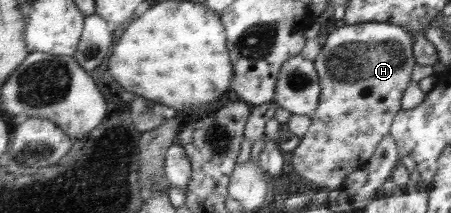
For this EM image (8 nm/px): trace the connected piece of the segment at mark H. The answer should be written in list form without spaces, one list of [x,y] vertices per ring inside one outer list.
[[[370,21],[345,25],[328,35],[313,64],[320,84],[320,101],[299,145],[286,155],[286,171],[330,190],[340,188],[353,171],[366,167],[378,143],[386,135],[391,135],[396,114],[405,110],[402,109],[402,96],[410,81],[416,79],[416,67],[420,67],[415,56],[415,35],[405,25],[395,23]]]

